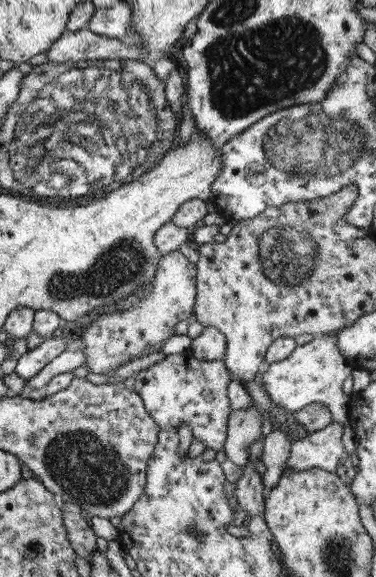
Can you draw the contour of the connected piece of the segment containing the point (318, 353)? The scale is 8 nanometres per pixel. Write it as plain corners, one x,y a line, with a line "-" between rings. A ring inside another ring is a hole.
335,333
317,335
303,345
296,345
295,349
284,360
269,363
268,368
260,371
257,380
261,381
269,399
281,409
293,413
306,405
320,403
329,410
330,421
340,423
343,429
349,423
350,415
348,410
349,397
343,393
341,385
347,377
350,377
352,369
347,365
347,358
338,348
336,339

